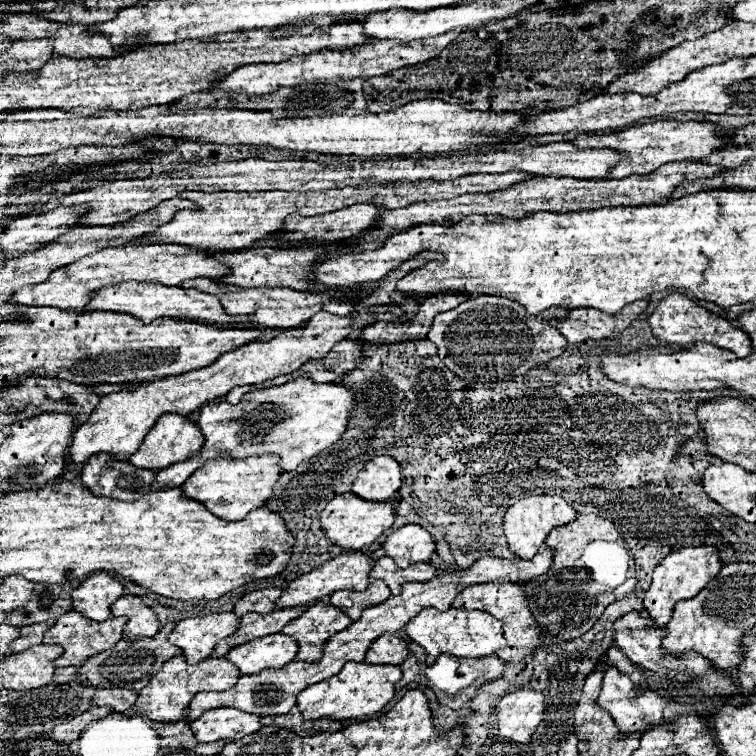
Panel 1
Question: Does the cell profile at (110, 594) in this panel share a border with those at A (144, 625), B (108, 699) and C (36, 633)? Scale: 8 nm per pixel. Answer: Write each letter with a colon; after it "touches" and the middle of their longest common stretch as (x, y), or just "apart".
A: touches (115, 601)
B: apart
C: apart

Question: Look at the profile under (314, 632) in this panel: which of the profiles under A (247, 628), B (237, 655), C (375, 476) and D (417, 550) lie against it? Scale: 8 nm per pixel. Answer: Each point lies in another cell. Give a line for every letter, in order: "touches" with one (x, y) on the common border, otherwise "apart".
A: touches (292, 619)
B: touches (293, 639)
C: apart
D: apart

